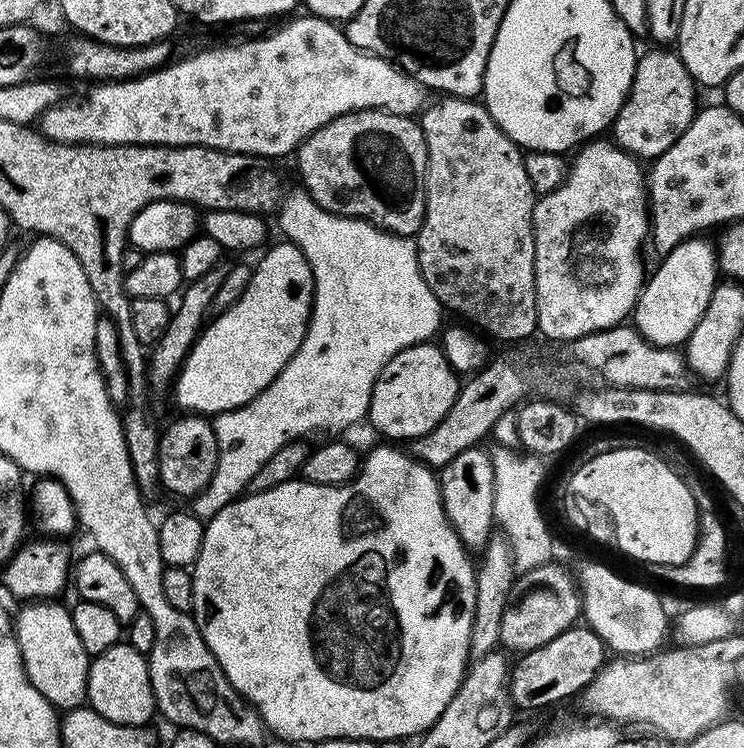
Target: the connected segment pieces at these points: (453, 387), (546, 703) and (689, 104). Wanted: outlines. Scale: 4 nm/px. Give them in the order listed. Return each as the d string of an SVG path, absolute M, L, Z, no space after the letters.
M439 343L410 346L394 354L378 374L370 394L367 423L372 423L389 441L417 440L446 418L450 406L454 406L454 398L460 393L461 383L461 377L452 368Z
M573 626L558 634L558 638L550 638L546 646L523 653L517 660L520 661L511 665L508 677L508 695L512 697L513 705L517 709L548 708L559 700L579 697L603 668L606 649L604 642L591 628Z
M652 46L649 52L641 51L636 57L628 97L610 125L611 139L624 152L644 162L651 162L657 156L666 154L666 150L670 150L670 146L682 138L686 126L690 126L696 116L696 92L696 81L675 51L664 46Z

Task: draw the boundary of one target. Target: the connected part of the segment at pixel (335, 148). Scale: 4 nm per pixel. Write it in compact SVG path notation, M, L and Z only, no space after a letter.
M369 110L367 112L347 112L338 118L334 118L330 122L326 122L326 126L322 126L318 130L314 130L314 134L306 137L300 147L294 153L296 159L296 172L300 175L303 191L314 202L318 202L318 206L322 206L322 210L333 212L336 216L353 216L356 220L364 220L367 224L373 224L376 228L382 229L384 232L392 232L395 236L415 237L420 231L420 227L424 224L424 211L426 210L426 186L424 179L426 178L426 170L428 169L428 147L426 146L426 138L424 131L421 130L419 123L411 116L399 116L398 114L390 114L389 112L381 112L379 110Z

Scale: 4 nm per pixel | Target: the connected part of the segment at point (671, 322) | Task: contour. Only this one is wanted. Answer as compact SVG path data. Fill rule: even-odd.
M704 238L683 240L674 250L670 250L670 254L659 261L660 265L657 266L656 273L653 276L651 273L647 277L644 287L640 289L640 297L637 298L634 309L634 327L659 348L676 348L690 338L694 326L698 326L698 322L710 302L712 291L717 286L717 249L714 247L713 241L711 244L708 240L700 239Z

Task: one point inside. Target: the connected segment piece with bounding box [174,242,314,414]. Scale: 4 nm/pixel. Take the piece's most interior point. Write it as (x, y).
(235, 358)

